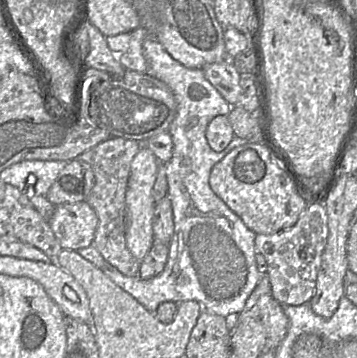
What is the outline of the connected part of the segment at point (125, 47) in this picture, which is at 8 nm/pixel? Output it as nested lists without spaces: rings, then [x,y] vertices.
[[[139,26],[130,32],[106,37],[106,42],[126,70],[147,73],[148,64],[143,53],[143,42],[147,37],[146,29]]]

